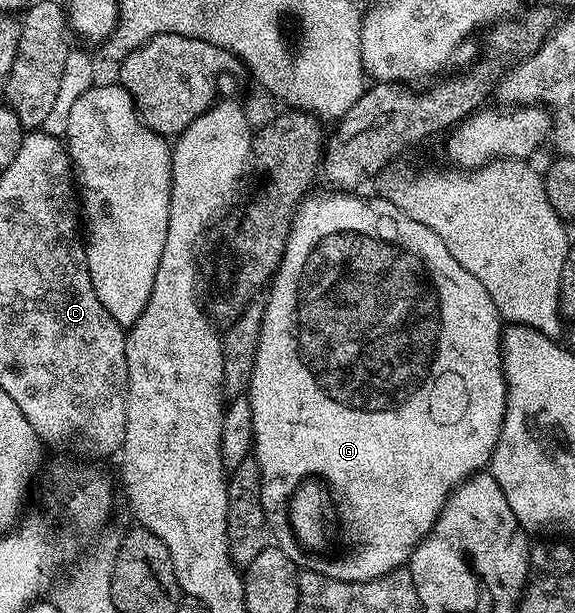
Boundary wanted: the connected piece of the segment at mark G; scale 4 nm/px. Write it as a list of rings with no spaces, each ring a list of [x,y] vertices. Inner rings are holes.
[[[353,191],[329,192],[333,193],[314,192],[298,204],[293,224],[289,226],[289,238],[285,244],[285,254],[281,257],[281,268],[268,286],[269,297],[264,298],[261,341],[255,351],[255,367],[247,394],[253,424],[252,456],[259,463],[261,502],[277,548],[289,557],[293,554],[294,537],[289,533],[289,501],[297,489],[293,486],[293,481],[300,481],[297,469],[317,469],[317,479],[327,482],[339,502],[339,525],[342,530],[345,528],[345,537],[353,544],[353,550],[342,557],[334,555],[329,565],[325,565],[325,561],[313,561],[313,565],[317,565],[317,573],[331,579],[370,581],[402,568],[415,546],[429,536],[450,493],[461,482],[482,472],[492,462],[493,448],[499,443],[507,407],[507,387],[501,362],[503,318],[495,303],[491,303],[491,295],[487,295],[483,283],[479,283],[471,271],[455,263],[455,255],[447,251],[443,239],[439,239],[431,227],[415,223],[415,219],[408,217],[398,205],[386,201],[380,195],[364,201],[363,198],[356,197],[358,194]]]

